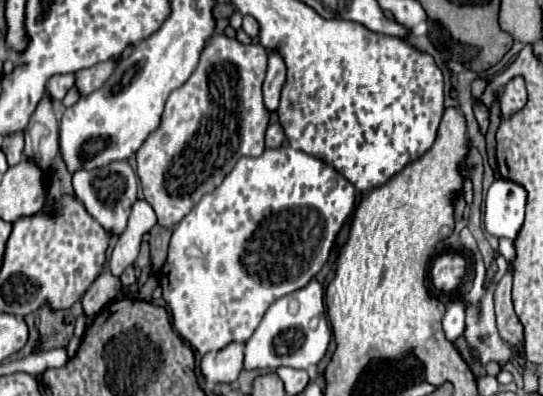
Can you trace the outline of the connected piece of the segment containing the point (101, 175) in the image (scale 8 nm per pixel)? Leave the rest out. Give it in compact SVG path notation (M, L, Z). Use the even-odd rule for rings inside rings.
M112 161L110 165L102 169L78 169L78 173L72 173L72 187L76 197L82 201L86 211L112 235L120 235L126 229L126 221L130 215L130 209L136 201L136 189L138 189L138 177L128 161Z

